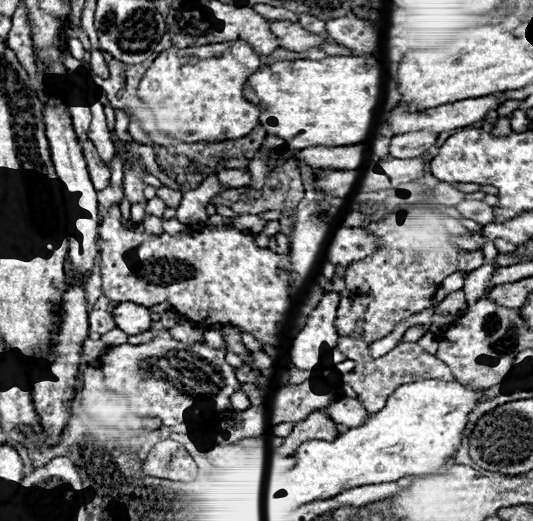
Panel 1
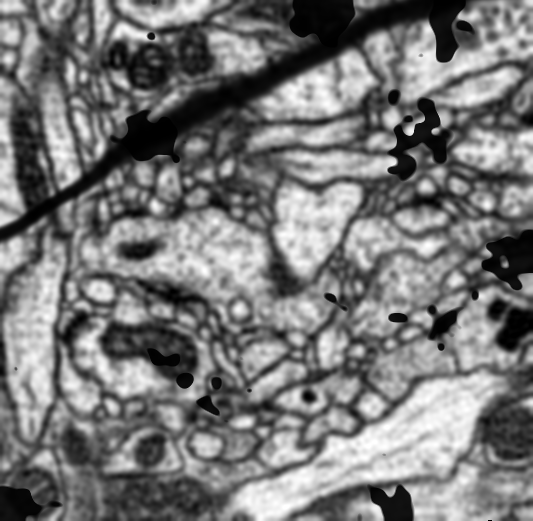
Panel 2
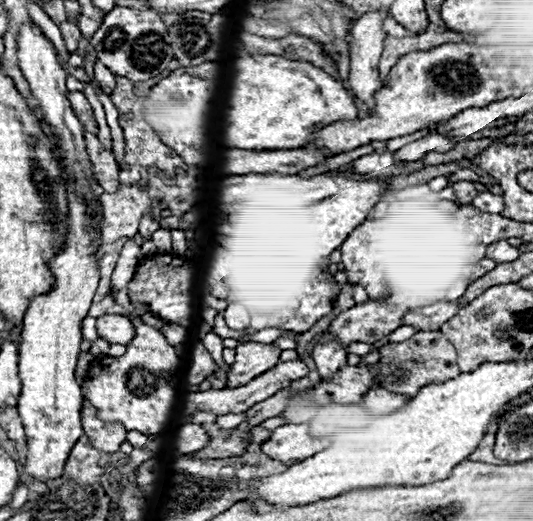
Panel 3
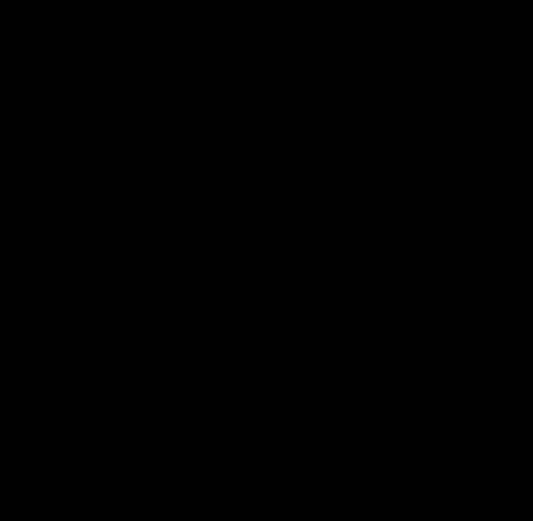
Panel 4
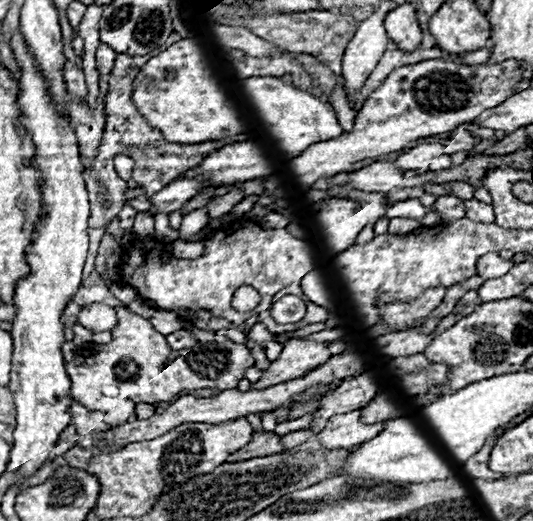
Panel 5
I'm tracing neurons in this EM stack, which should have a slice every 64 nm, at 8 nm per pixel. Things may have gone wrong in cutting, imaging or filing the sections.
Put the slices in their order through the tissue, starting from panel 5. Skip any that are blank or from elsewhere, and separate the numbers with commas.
5, 3, 2, 1

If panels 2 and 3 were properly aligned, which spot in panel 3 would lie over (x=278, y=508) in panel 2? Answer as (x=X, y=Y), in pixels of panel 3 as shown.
(x=277, y=503)

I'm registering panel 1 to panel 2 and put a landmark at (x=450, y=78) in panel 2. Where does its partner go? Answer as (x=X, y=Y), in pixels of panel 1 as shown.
(x=441, y=102)

